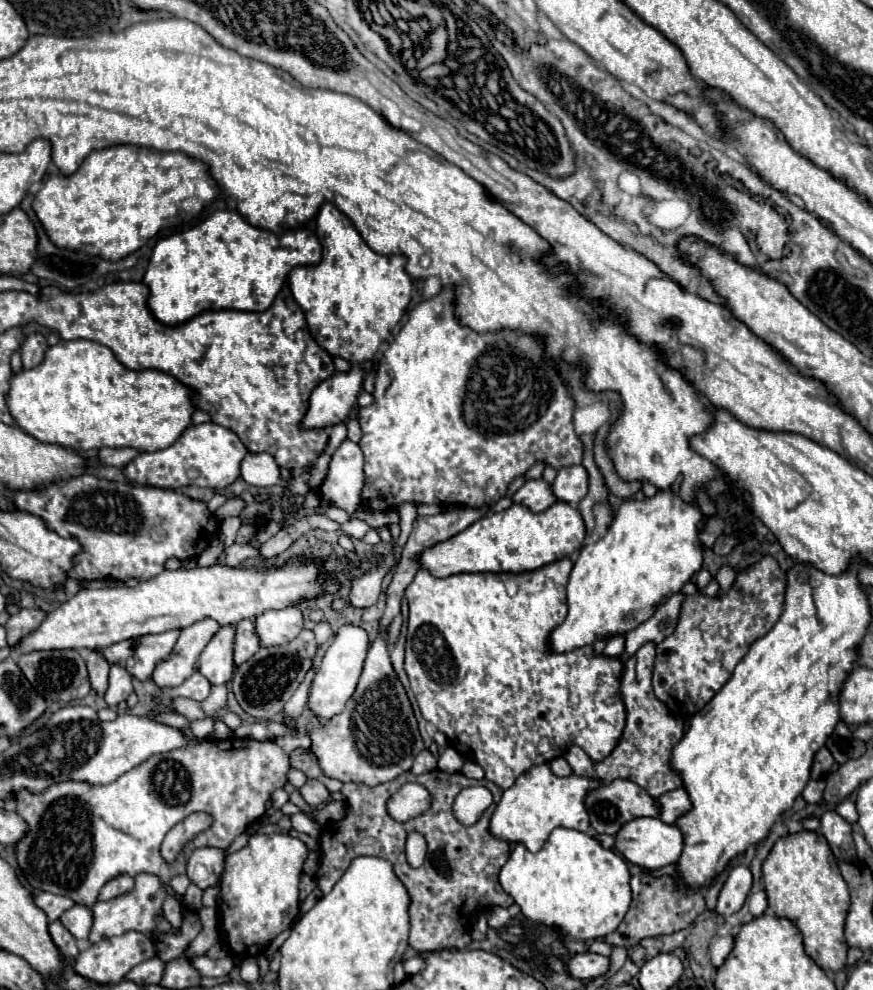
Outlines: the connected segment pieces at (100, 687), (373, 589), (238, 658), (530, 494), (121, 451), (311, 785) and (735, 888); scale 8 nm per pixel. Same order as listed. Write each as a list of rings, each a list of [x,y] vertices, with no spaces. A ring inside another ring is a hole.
[[[89,650],[85,652],[85,662],[87,662],[87,670],[89,670],[89,680],[91,680],[91,688],[103,696],[107,690],[107,678],[109,678],[109,664],[105,662],[105,658],[101,658],[101,654],[97,650]]]
[[[395,554],[387,556],[385,562],[381,562],[379,568],[365,572],[363,576],[357,576],[351,580],[351,590],[349,590],[349,600],[353,606],[357,608],[369,608],[377,602],[379,594],[381,594],[381,582],[385,578],[385,574],[389,574],[389,570],[395,564]]]
[[[241,620],[239,624],[235,624],[235,644],[233,644],[235,664],[239,666],[239,664],[247,662],[257,650],[259,650],[259,642],[257,642],[257,634],[253,630],[253,622]]]
[[[529,480],[515,492],[513,502],[527,506],[531,512],[543,512],[555,502],[555,496],[545,480]]]
[[[101,448],[97,454],[101,464],[115,466],[115,468],[123,468],[135,456],[137,456],[137,450],[133,448]]]
[[[307,780],[307,782],[299,788],[299,794],[303,796],[303,800],[305,800],[311,808],[317,808],[319,804],[323,804],[323,802],[329,800],[329,792],[327,792],[327,788],[325,788],[319,780]]]
[[[737,864],[729,870],[729,876],[719,892],[719,898],[717,898],[717,914],[721,916],[731,916],[735,914],[737,910],[741,910],[749,890],[751,890],[751,872],[747,866],[743,864]]]

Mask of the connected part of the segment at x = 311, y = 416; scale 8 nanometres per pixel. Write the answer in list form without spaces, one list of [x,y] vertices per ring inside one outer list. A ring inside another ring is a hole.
[[[353,366],[347,374],[337,372],[333,378],[321,382],[309,400],[309,410],[301,422],[301,428],[331,428],[343,422],[361,392],[363,370]]]

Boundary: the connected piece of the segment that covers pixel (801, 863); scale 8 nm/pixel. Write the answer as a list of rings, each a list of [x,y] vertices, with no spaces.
[[[801,830],[779,838],[763,862],[763,884],[769,898],[769,910],[789,918],[801,930],[805,952],[817,966],[833,972],[843,968],[847,958],[843,924],[849,910],[849,890],[823,834]]]

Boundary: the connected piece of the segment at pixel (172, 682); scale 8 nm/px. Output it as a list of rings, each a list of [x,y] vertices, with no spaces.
[[[205,618],[205,622],[195,622],[193,626],[181,630],[175,648],[171,650],[167,660],[157,664],[151,680],[159,688],[179,686],[185,678],[189,678],[189,674],[195,672],[195,662],[199,660],[201,650],[217,630],[219,626],[211,618]]]

